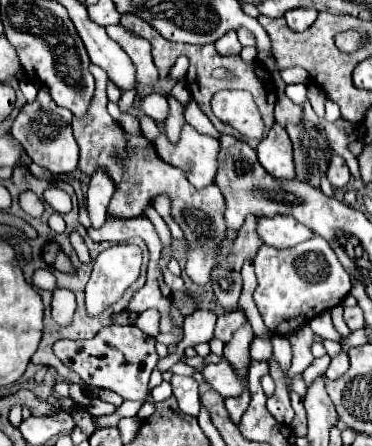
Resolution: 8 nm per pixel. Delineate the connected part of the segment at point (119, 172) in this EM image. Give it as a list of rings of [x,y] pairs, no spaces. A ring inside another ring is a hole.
[[[90,64],[90,72],[96,78],[96,96],[92,100],[88,116],[72,120],[74,138],[80,146],[80,164],[78,164],[80,170],[86,172],[88,176],[92,176],[96,166],[100,166],[112,176],[118,190],[116,190],[114,198],[110,200],[108,214],[116,214],[122,218],[132,218],[132,216],[144,214],[142,212],[144,206],[152,204],[158,194],[168,194],[172,200],[172,218],[180,224],[180,228],[186,236],[188,274],[190,274],[190,278],[196,278],[194,284],[204,286],[210,278],[210,270],[218,264],[222,246],[226,242],[226,222],[224,222],[226,202],[224,202],[220,188],[216,184],[212,184],[204,190],[192,188],[190,182],[186,180],[186,172],[182,168],[168,166],[156,154],[154,146],[152,146],[152,158],[148,158],[146,148],[150,148],[150,142],[144,136],[126,134],[120,126],[116,126],[116,122],[112,120],[112,116],[106,110],[106,104],[108,104],[108,98],[106,98],[108,76],[106,76],[106,72],[96,64]],[[136,138],[140,138],[140,142],[144,142],[144,150],[140,148],[140,144],[136,144],[136,148],[134,148],[134,144],[130,146],[130,140],[136,140]],[[220,224],[222,224],[222,236],[220,236]]]

